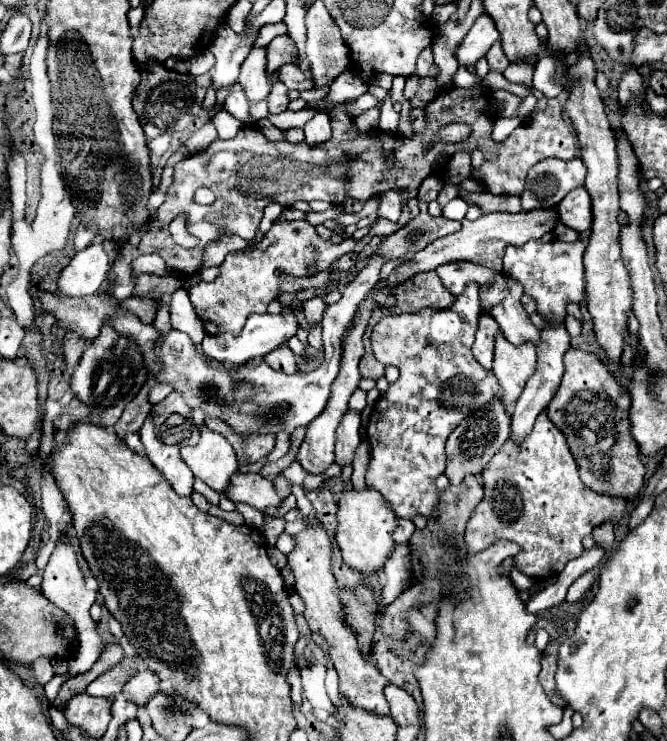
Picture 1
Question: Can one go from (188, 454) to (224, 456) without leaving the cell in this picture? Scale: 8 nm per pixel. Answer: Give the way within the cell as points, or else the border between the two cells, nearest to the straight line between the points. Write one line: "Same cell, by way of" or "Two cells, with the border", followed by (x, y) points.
Same cell, by way of (219, 465)

